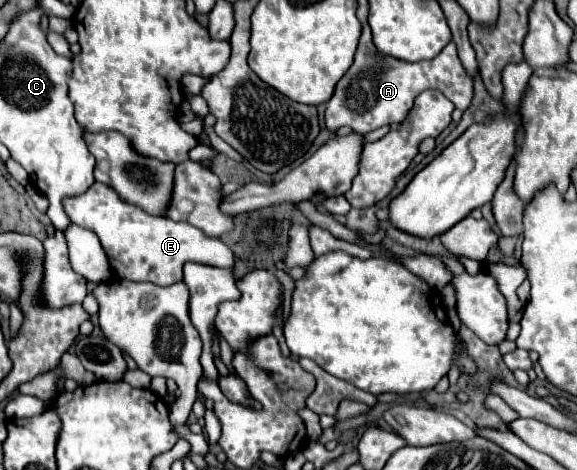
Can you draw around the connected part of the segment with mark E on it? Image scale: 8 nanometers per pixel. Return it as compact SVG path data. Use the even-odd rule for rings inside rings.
M94 183L78 199L68 199L68 217L74 225L90 229L98 235L112 271L120 279L136 283L154 283L158 287L168 287L182 281L182 267L188 261L202 265L232 269L236 265L236 255L216 237L206 237L200 229L184 223L176 223L168 217L152 217L140 207L120 201L112 187Z

